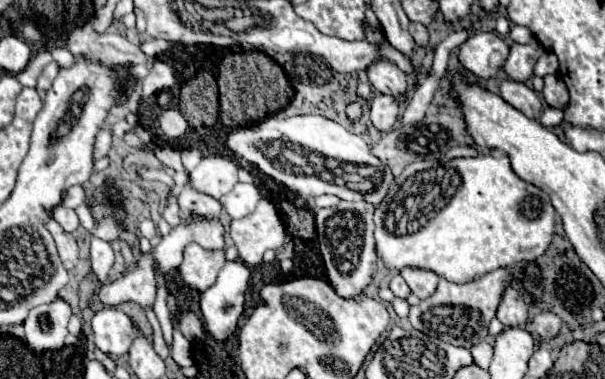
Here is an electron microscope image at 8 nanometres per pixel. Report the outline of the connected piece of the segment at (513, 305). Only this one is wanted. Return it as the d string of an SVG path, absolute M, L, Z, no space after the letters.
M507 286L503 290L501 296L501 304L497 308L497 318L505 324L505 326L525 326L529 314L527 314L527 306L521 298L521 294L517 290L513 290L511 286Z

